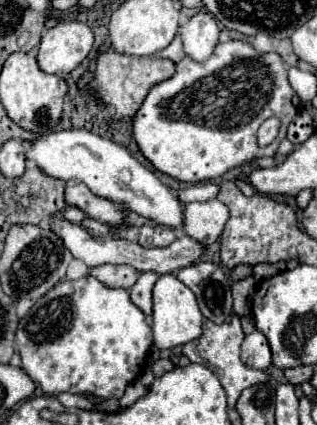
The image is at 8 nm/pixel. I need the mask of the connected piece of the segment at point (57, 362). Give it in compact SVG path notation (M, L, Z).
M92 276L82 280L64 280L46 292L30 312L18 322L16 348L22 356L24 372L44 390L48 396L60 392L92 394L98 398L122 398L124 388L134 382L146 362L146 354L152 346L152 328L146 322L144 312L132 304L126 288L108 288Z

